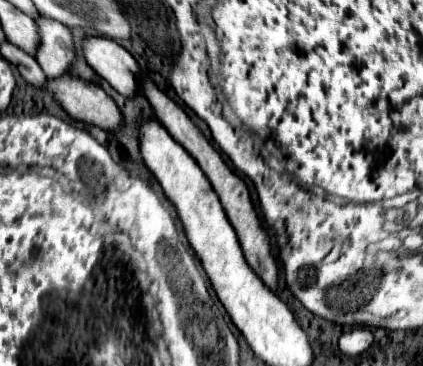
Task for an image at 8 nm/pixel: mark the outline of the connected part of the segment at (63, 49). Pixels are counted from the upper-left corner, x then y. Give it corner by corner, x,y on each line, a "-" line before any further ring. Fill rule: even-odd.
48,17
36,19
40,27
42,45
38,49
36,61
44,69
46,77
56,79
70,71
70,65
76,57
76,41
72,33
58,21
52,21

